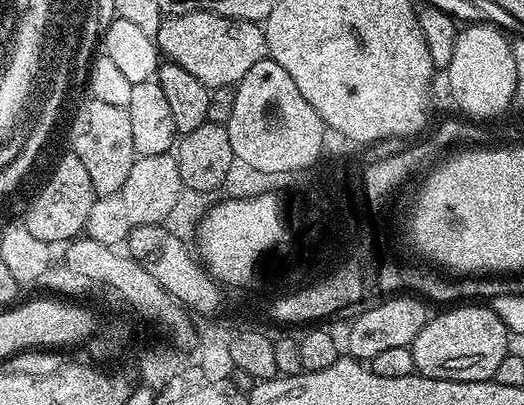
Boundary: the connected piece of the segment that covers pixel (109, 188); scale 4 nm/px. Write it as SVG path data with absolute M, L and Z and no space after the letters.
M88 98L75 111L75 120L71 123L70 150L85 165L89 181L93 181L96 196L117 193L129 177L137 158L133 145L133 129L129 126L129 113L126 107L105 105L105 101Z

